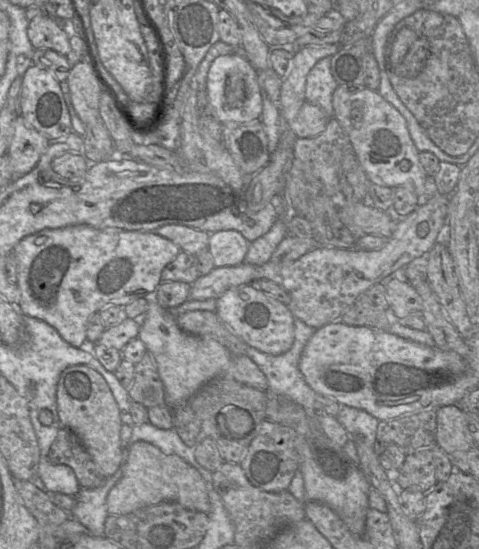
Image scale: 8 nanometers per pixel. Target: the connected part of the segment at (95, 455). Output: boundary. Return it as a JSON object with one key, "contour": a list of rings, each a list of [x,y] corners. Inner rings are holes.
{"contour":[[[85,365],[67,367],[57,385],[57,413],[63,427],[71,430],[96,466],[106,476],[112,476],[122,464],[120,431],[122,421],[118,404],[104,377]]]}

